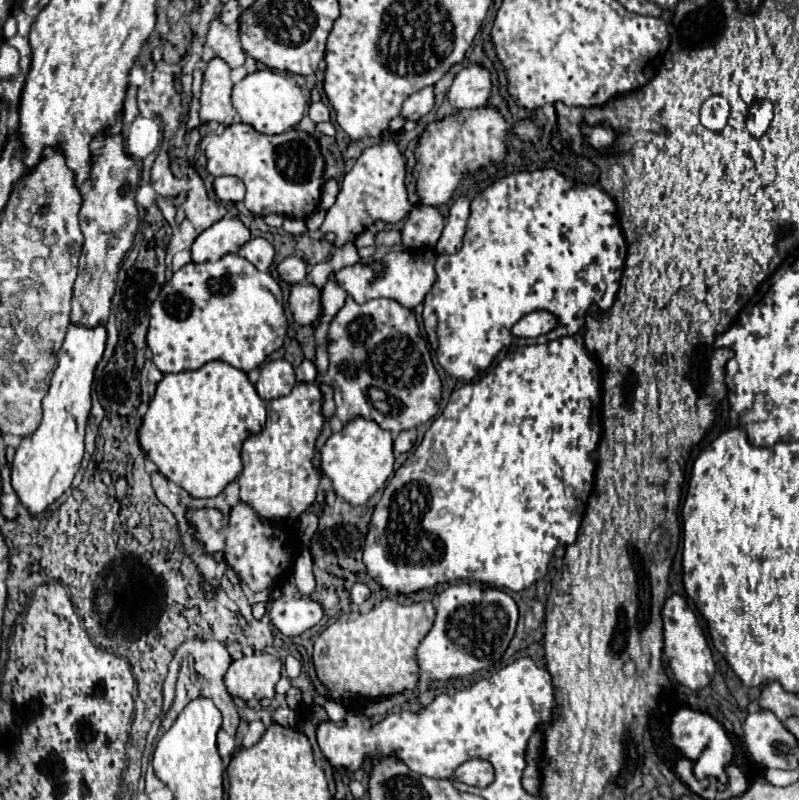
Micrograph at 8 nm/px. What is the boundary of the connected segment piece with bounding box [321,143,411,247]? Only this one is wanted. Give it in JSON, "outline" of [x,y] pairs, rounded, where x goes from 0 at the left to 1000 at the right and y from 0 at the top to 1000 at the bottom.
{"outline":[[[477,179],[457,186],[442,211],[432,216],[422,251],[409,264],[402,289],[419,291],[419,309],[427,309],[434,301],[444,301],[444,296],[464,284],[472,274],[494,281],[509,271],[512,261],[514,254],[509,251],[507,234],[507,196],[494,179]]]}

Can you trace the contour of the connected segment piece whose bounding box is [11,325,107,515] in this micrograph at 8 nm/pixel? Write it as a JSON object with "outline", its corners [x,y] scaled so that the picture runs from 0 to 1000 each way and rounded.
{"outline":[[[86,406],[79,434],[71,441],[71,461],[64,471],[64,484],[56,494],[54,524],[46,539],[29,549],[14,584],[14,606],[24,621],[24,629],[39,641],[51,644],[61,631],[66,631],[86,609],[99,589],[104,574],[104,544],[106,529],[114,511],[114,479],[116,464],[126,451],[131,436],[131,409],[96,409]]]}

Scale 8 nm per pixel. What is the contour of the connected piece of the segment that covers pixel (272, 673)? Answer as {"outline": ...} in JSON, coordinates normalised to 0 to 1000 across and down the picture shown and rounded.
{"outline":[[[317,818],[292,826],[282,841],[282,859],[289,871],[312,874],[342,874],[344,854],[352,846],[354,826],[349,821],[335,818]]]}

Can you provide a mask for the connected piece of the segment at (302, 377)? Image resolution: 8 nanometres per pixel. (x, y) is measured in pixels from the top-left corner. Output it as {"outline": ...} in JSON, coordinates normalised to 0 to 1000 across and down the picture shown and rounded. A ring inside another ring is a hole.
{"outline":[[[382,449],[382,451],[369,461],[369,469],[372,469],[372,479],[392,479],[394,471],[397,471],[397,461],[394,461],[392,451]]]}

